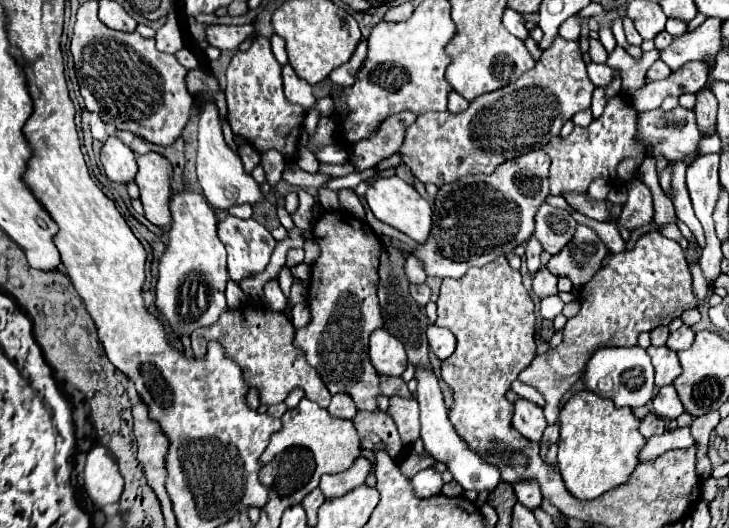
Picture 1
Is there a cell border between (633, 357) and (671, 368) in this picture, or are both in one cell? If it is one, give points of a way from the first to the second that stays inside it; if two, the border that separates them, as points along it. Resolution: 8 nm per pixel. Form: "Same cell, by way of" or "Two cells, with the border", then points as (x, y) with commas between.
Two cells, with the border (647, 349), (647, 353), (650, 355), (655, 370), (655, 385), (657, 386), (657, 389)

